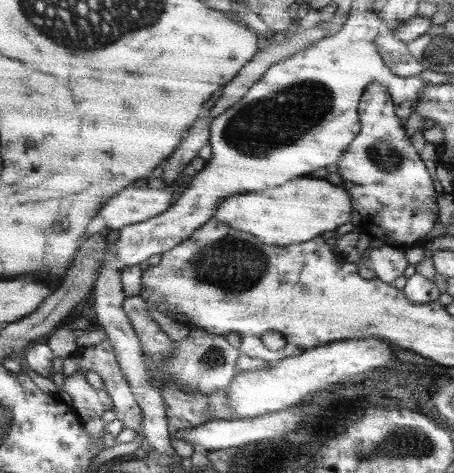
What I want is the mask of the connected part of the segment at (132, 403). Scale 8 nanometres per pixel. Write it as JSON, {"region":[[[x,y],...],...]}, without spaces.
{"region":[[[106,338],[104,341],[86,348],[79,348],[76,354],[68,357],[63,362],[63,373],[69,377],[76,375],[76,372],[87,370],[90,374],[99,375],[105,385],[105,389],[112,397],[114,408],[113,412],[116,418],[124,425],[132,427],[135,431],[141,431],[144,423],[144,409],[141,407],[140,399],[136,392],[130,386],[128,377],[125,376],[124,369],[118,360],[116,349],[113,347],[111,340]]]}

